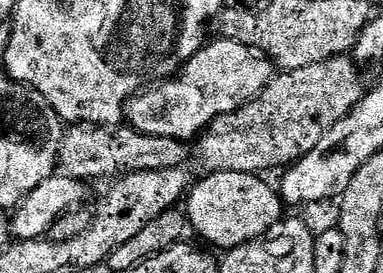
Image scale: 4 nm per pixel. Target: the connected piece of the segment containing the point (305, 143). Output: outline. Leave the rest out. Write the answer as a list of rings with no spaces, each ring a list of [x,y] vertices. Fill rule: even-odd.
[[[351,56],[326,59],[326,63],[314,63],[314,67],[302,67],[298,71],[284,71],[275,76],[269,85],[241,109],[214,119],[199,138],[204,152],[205,170],[213,173],[255,173],[268,175],[271,169],[283,170],[314,150],[324,135],[346,116],[366,94],[366,86],[360,78],[361,66]]]

